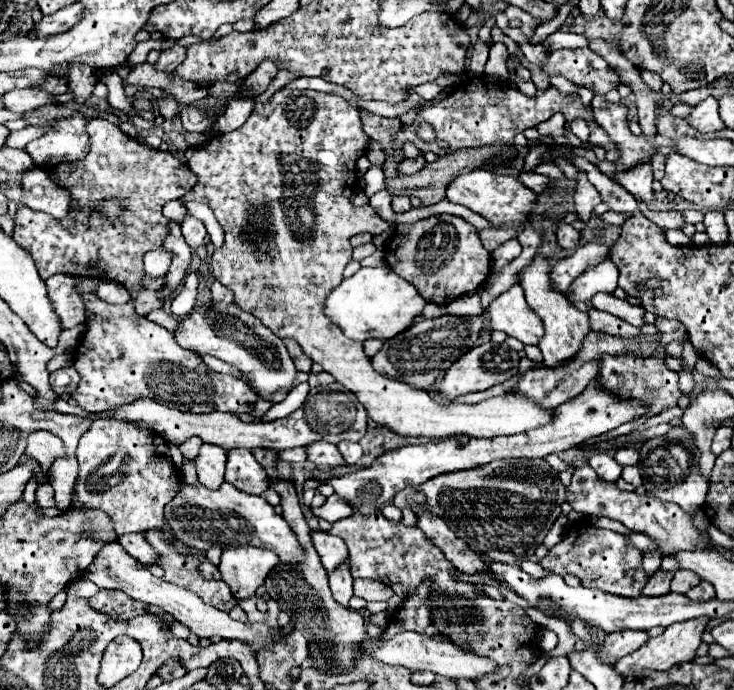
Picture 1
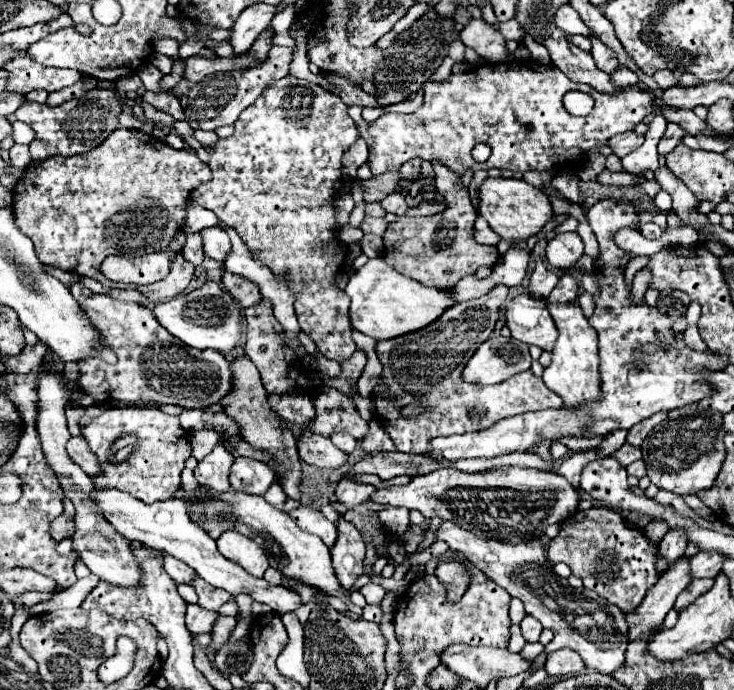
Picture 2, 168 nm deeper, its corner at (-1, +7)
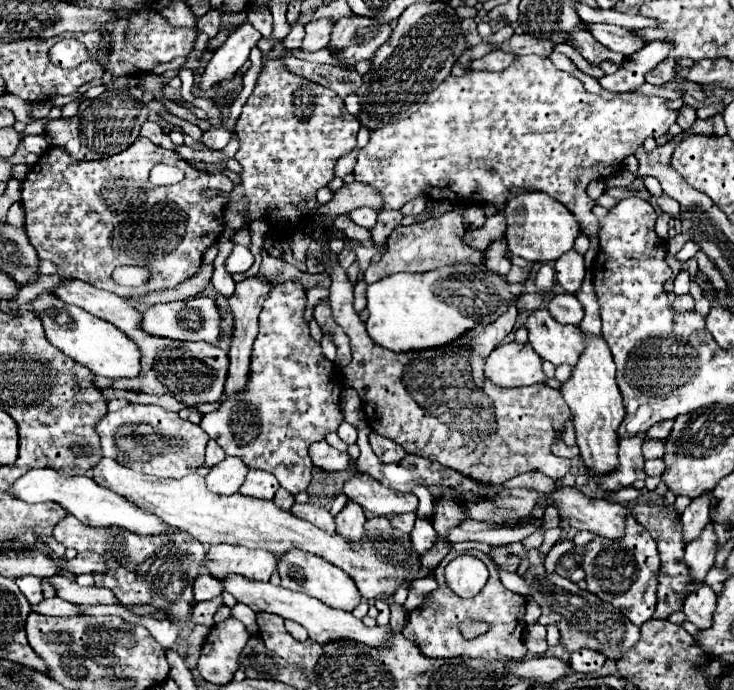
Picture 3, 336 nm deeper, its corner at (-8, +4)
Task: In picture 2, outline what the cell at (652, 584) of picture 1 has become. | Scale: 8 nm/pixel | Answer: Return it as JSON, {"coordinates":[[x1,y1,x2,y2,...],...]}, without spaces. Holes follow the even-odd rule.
{"coordinates":[[669,529,667,535,663,537,663,541,659,543,659,553,661,553,661,557,665,557,669,563,675,563,677,559,683,557,685,547,687,547,685,533,677,533,677,529]]}

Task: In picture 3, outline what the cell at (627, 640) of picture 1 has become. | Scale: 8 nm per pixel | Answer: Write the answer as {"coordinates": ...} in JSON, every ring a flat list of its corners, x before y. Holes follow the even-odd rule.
{"coordinates":[[712,524,704,528,700,538,696,538,692,544,686,546,684,560,690,570,690,584,700,584,706,578,708,570,714,566,714,556,716,556,714,546,716,546,716,536,712,532]]}

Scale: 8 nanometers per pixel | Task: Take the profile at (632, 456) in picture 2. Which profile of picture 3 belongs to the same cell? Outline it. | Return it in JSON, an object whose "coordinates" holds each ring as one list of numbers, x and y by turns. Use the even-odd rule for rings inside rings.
{"coordinates":[[644,440,642,456,644,456,644,460,652,460,652,458,664,456,664,440]]}

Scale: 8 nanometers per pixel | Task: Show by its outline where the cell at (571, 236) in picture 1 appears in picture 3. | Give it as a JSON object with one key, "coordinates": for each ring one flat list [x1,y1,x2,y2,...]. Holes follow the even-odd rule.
{"coordinates":[[572,248,554,262,554,270,556,270,556,280,560,282,560,286,566,292,576,294,584,280,584,270,586,270,584,256]]}

